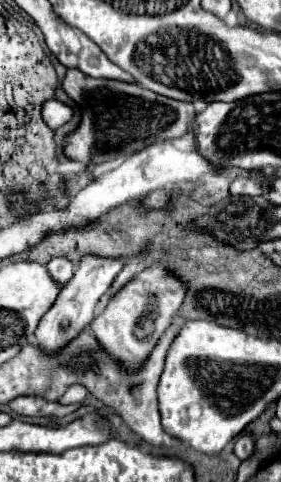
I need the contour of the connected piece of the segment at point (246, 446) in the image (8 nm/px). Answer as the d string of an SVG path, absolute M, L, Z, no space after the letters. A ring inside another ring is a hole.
M245 433L245 435L241 435L239 439L237 439L237 443L235 443L235 455L239 457L239 459L247 459L251 453L253 453L253 435L251 433Z

